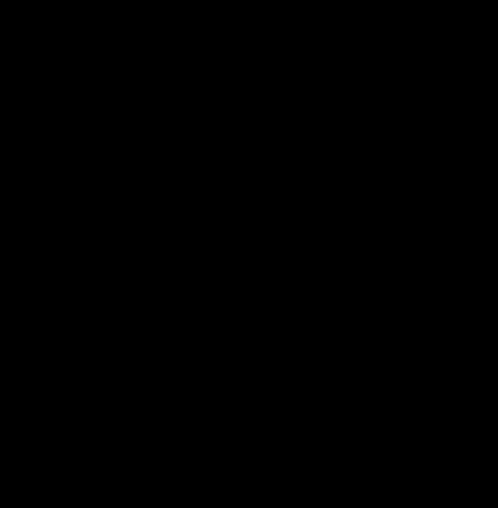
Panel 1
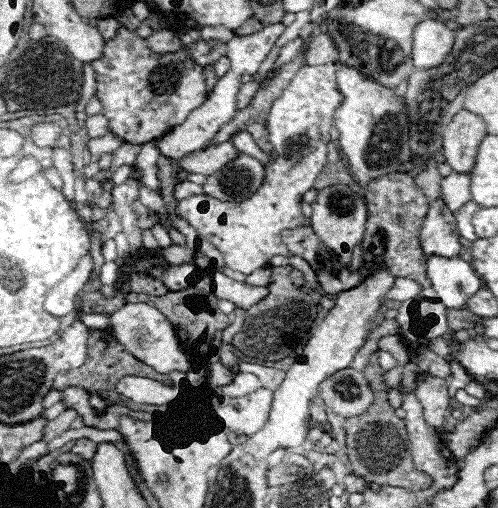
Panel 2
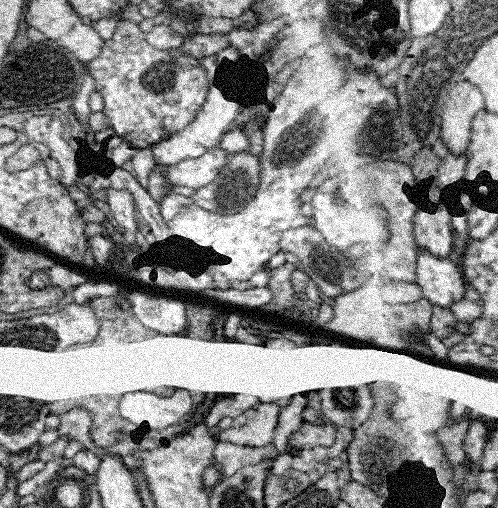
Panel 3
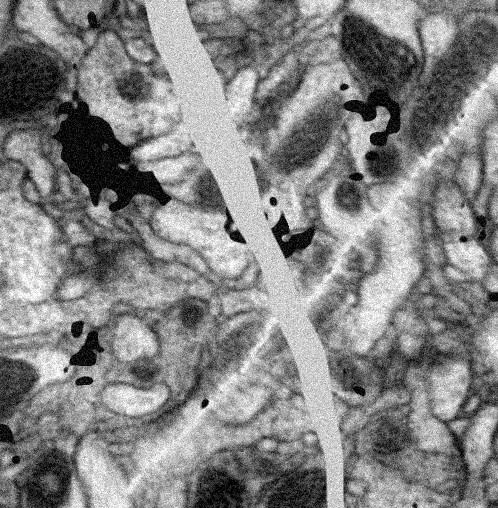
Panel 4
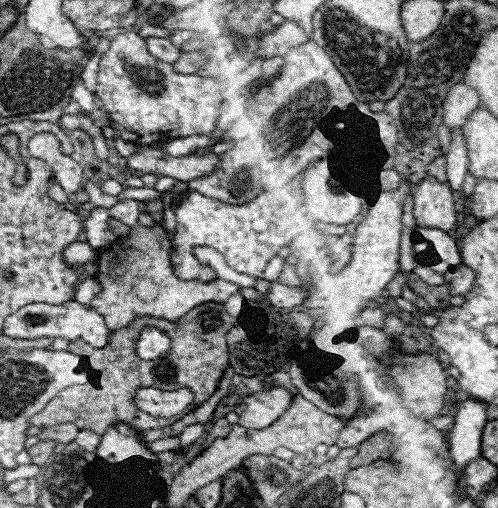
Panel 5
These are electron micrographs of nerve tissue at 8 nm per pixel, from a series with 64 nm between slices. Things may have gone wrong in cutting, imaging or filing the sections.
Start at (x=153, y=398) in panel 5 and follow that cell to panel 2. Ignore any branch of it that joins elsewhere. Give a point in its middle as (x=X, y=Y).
(x=146, y=391)

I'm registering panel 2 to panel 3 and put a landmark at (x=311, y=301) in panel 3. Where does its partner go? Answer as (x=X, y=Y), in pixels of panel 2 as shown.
(x=313, y=298)

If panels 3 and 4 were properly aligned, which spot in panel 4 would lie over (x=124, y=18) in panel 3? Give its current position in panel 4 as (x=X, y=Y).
(x=107, y=28)

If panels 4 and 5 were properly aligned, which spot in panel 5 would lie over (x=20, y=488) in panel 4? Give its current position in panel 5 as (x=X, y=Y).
(x=39, y=489)

